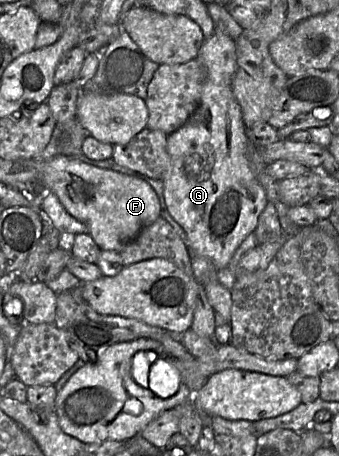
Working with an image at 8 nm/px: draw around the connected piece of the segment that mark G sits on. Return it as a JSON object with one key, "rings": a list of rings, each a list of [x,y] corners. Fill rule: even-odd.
{"rings":[[[215,28],[213,34],[204,40],[196,59],[201,62],[206,75],[201,101],[187,122],[168,135],[170,169],[163,181],[164,197],[169,214],[187,234],[188,248],[195,254],[208,258],[218,270],[228,266],[240,244],[255,231],[259,216],[269,200],[250,165],[246,126],[232,90],[232,81],[237,70],[235,40]]]}

